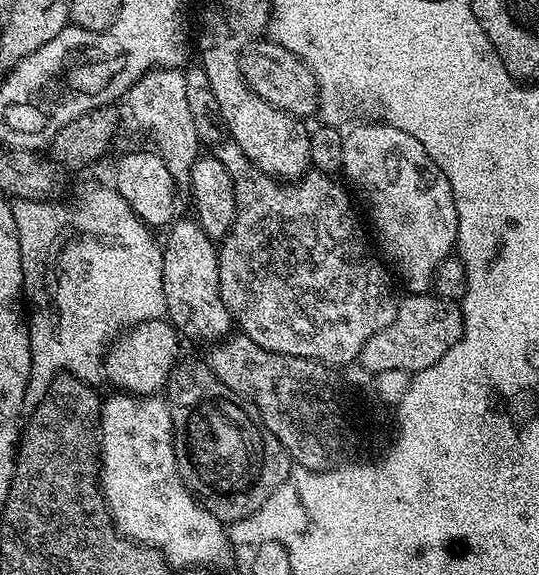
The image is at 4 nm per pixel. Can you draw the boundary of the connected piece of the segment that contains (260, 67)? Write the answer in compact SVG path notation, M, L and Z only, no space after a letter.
M256 40L239 56L243 83L261 100L273 104L273 108L283 110L294 118L307 120L311 113L321 106L319 82L310 68L289 48L281 48L281 44L270 40Z

